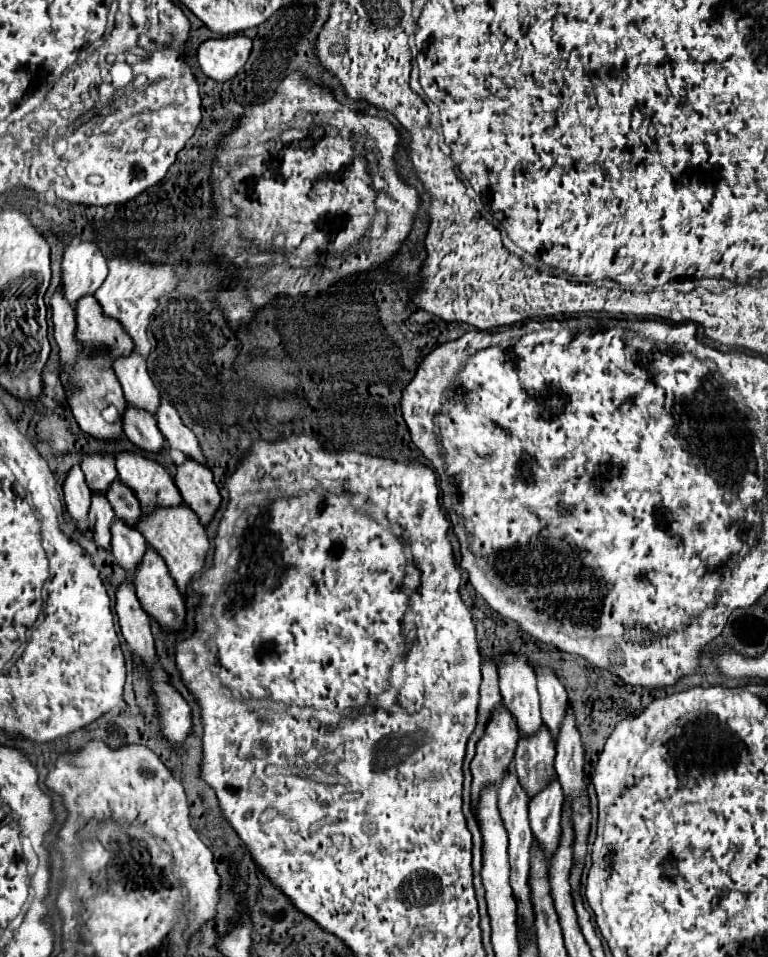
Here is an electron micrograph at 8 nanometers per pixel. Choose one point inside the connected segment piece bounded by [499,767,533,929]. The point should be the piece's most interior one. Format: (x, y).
(513, 803)

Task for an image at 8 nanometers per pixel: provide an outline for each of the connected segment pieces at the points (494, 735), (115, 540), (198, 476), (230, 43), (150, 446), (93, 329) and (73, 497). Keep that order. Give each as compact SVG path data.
M499 701L495 711L491 713L491 719L487 721L485 733L483 737L477 741L477 749L475 749L475 757L471 761L471 773L473 773L473 787L471 787L471 797L473 797L473 807L477 803L479 791L489 785L489 783L497 783L505 769L511 765L513 755L515 755L515 747L517 747L517 739L519 739L519 731L517 731L517 721L513 719L513 715L509 715L509 711L505 711L505 705Z
M115 519L113 527L111 527L111 551L115 555L115 561L125 569L125 571L133 571L135 565L141 561L143 553L145 553L145 537L129 527L129 523L125 523L125 519Z
M185 459L177 465L175 485L181 491L181 497L189 507L199 515L201 523L207 523L221 503L217 485L213 483L213 473L207 465L197 463L195 459Z
M229 35L207 39L197 49L201 71L213 81L229 81L245 65L251 53L251 39L245 35Z
M135 407L125 409L123 421L123 433L143 451L159 451L163 447L163 435L157 427L157 421L153 415L145 415L145 411L137 411Z
M83 295L75 305L77 313L77 341L85 351L109 347L111 355L129 355L133 341L117 319L107 317L93 295Z
M73 465L65 477L63 483L63 493L65 493L65 505L73 521L77 523L79 531L87 531L87 511L89 511L89 501L91 501L91 491L85 483L85 475L79 465Z

